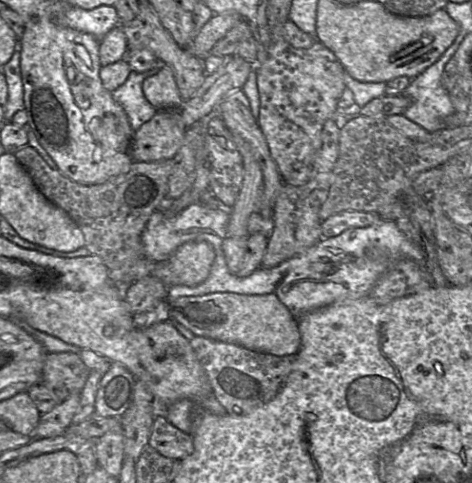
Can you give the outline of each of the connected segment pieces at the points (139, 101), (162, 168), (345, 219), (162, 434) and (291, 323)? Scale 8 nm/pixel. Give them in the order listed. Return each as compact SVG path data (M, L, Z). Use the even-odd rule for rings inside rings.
M162 65L142 73L132 71L126 82L112 92L114 100L125 110L134 132L157 113L144 95L143 83L159 73L161 68Z
M30 145L14 154L45 198L65 210L80 227L90 255L100 257L109 270L116 271L128 261L145 257L141 235L152 213L165 204L173 159L134 161L126 173L101 184L83 185L69 179L58 169L52 169Z
M343 211L321 222L322 238L335 237L350 228L367 227L383 220L376 213Z
M162 414L154 418L148 445L172 460L183 460L194 451L190 434L173 426Z
M219 292L203 296L166 298L171 320L175 320L197 337L236 344L246 349L286 356L298 352L301 336L298 320L275 294L243 295Z

